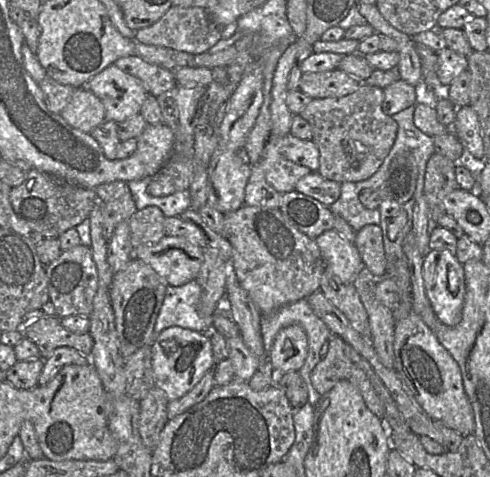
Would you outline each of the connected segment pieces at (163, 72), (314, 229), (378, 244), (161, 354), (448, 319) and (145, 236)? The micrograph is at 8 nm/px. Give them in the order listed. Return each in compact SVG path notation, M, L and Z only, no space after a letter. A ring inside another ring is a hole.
M125 56L113 65L142 81L149 94L155 97L177 86L171 70L145 62L139 57Z
M294 190L282 194L279 210L296 229L312 239L334 228L329 207Z
M370 224L356 232L354 242L364 266L377 278L388 275L382 229L379 225Z
M179 326L166 328L152 342L152 366L155 387L164 391L169 401L183 397L212 369L213 353L209 333Z
M431 250L424 256L422 272L435 315L446 326L457 325L466 292L463 264L449 250Z
M156 206L136 210L128 220L132 247L152 244L159 241L164 234L165 215Z

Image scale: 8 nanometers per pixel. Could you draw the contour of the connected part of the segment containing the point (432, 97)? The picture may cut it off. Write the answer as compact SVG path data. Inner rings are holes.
M399 79L383 89L382 110L386 115L392 116L417 103L424 102L434 107L437 99L438 96L428 89L424 79L415 86ZM421 92L424 100L421 99Z

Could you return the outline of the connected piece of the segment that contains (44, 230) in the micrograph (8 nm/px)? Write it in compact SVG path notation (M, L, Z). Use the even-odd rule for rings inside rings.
M30 169L25 179L9 194L15 215L31 230L44 238L58 238L70 228L75 228L88 218L93 207L99 203L94 189L71 184L52 174Z

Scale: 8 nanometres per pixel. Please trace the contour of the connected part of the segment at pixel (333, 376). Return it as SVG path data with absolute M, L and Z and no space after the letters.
M331 335L328 351L310 373L310 380L316 391L323 395L338 381L348 380L357 387L367 408L384 421L385 409L375 393L365 372L353 363L344 353L343 339Z

